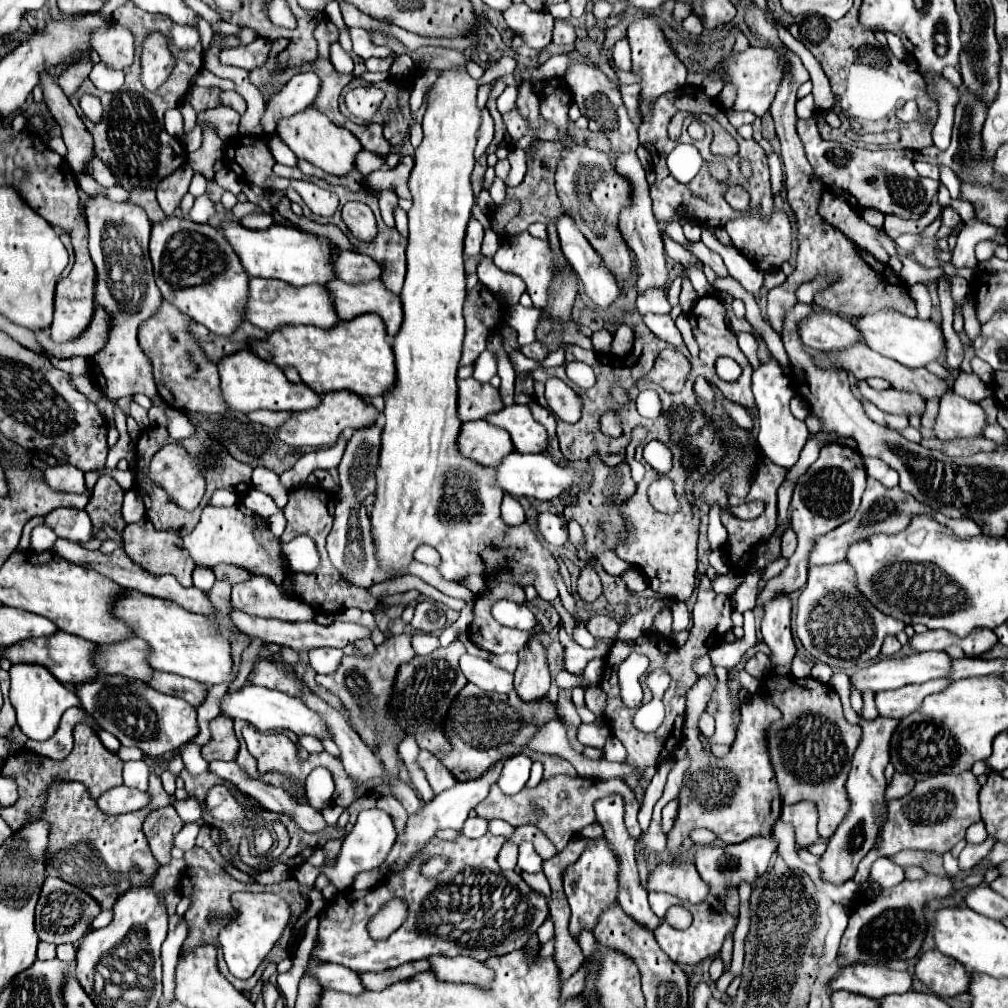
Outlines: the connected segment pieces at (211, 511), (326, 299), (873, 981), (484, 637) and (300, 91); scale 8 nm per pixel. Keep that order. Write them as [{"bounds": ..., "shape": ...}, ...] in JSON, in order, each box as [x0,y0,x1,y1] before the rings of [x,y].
[{"bounds":[183,504,283,584],"shape":[[[207,504],[201,512],[201,520],[195,526],[195,530],[183,538],[183,546],[189,550],[197,566],[209,568],[219,562],[225,562],[225,564],[246,569],[253,574],[273,578],[275,584],[281,584],[283,582],[281,566],[269,560],[269,556],[259,548],[253,533],[255,522],[257,522],[255,514],[247,510],[243,504],[235,504],[231,508],[223,508],[223,506],[219,508],[219,506]]]},{"bounds":[247,278,341,332],"shape":[[[253,278],[249,290],[251,292],[247,304],[247,320],[265,332],[275,332],[287,324],[315,324],[319,328],[333,328],[335,324],[341,322],[341,318],[335,314],[331,294],[323,284],[309,284],[295,288],[281,280]]]},{"bounds":[831,964,913,998],"shape":[[[855,964],[839,970],[831,982],[833,990],[849,990],[869,998],[885,998],[887,994],[905,994],[911,990],[913,976],[909,972],[895,972],[881,964]]]},{"bounds":[469,584,531,654],"shape":[[[495,584],[489,590],[481,592],[475,604],[475,618],[469,626],[469,638],[491,654],[515,654],[529,642],[531,632],[505,628],[491,616],[491,604],[499,598],[509,598],[523,604],[525,593],[522,587],[511,584]]]},{"bounds":[261,72,319,134],"shape":[[[315,72],[295,74],[271,102],[265,104],[265,112],[261,116],[261,128],[267,134],[275,132],[275,122],[279,118],[287,118],[305,110],[319,92],[319,78]]]}]

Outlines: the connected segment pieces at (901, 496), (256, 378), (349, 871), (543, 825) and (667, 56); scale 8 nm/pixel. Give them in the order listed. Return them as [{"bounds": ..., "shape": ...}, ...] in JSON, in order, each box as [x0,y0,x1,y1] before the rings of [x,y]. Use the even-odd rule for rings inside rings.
[{"bounds":[809,478,981,568],"shape":[[[867,478],[867,488],[865,488],[865,494],[863,494],[863,500],[861,500],[861,506],[855,514],[855,518],[851,518],[849,522],[845,522],[843,526],[837,526],[835,530],[827,532],[823,538],[817,538],[815,540],[815,550],[811,550],[809,554],[809,568],[811,566],[825,566],[825,564],[835,564],[835,562],[841,562],[845,560],[847,556],[847,550],[851,544],[855,542],[861,542],[861,540],[867,540],[869,536],[873,534],[899,534],[901,530],[905,530],[909,526],[909,520],[917,514],[923,514],[923,516],[929,516],[929,518],[935,518],[939,524],[947,526],[949,530],[953,530],[959,538],[969,538],[969,536],[977,536],[981,534],[981,528],[971,522],[969,518],[961,518],[961,520],[951,520],[935,510],[931,510],[929,506],[917,502],[915,498],[911,498],[911,494],[899,490],[899,486],[893,486],[893,488],[885,488],[879,480],[875,478]]]},{"bounds":[219,350,321,412],"shape":[[[243,350],[237,352],[233,356],[227,356],[219,362],[219,378],[221,378],[221,394],[223,400],[227,402],[227,406],[235,412],[253,412],[259,408],[265,410],[311,410],[317,408],[321,398],[315,390],[311,390],[309,386],[305,386],[303,382],[293,384],[285,378],[283,370],[279,370],[279,366],[261,360],[255,352]]]},{"bounds":[293,808,397,890],"shape":[[[379,808],[363,810],[363,812],[359,812],[353,830],[345,836],[343,846],[341,846],[341,852],[339,852],[333,868],[315,868],[315,866],[309,866],[309,864],[301,864],[301,866],[297,866],[293,870],[293,878],[299,884],[311,886],[311,882],[316,881],[319,872],[323,872],[323,874],[327,874],[331,878],[331,882],[333,882],[333,886],[337,890],[351,888],[351,882],[353,882],[355,874],[365,872],[365,870],[375,870],[375,868],[379,868],[383,864],[383,860],[387,858],[391,846],[395,844],[395,838],[397,838],[397,832],[395,832],[395,826],[393,826],[393,820],[391,820],[389,814],[385,814]]]},{"bounds":[475,776,639,850],"shape":[[[551,776],[549,780],[541,780],[535,788],[523,788],[517,796],[505,796],[499,786],[491,786],[487,798],[475,808],[475,812],[483,818],[501,818],[513,827],[523,826],[523,824],[535,824],[539,830],[543,830],[549,840],[561,850],[573,836],[579,834],[579,830],[587,824],[595,824],[595,810],[593,802],[599,798],[605,798],[607,794],[619,794],[625,802],[625,828],[627,832],[637,840],[639,838],[639,822],[637,822],[637,812],[639,812],[639,802],[635,800],[633,790],[619,778],[613,780],[597,780],[597,778],[569,778],[569,776]],[[559,792],[567,792],[567,798],[561,800]],[[539,808],[539,816],[535,810]]]},{"bounds":[627,18,687,118],"shape":[[[655,18],[635,20],[627,28],[627,38],[629,38],[629,44],[631,44],[631,72],[641,78],[639,80],[639,86],[641,86],[639,114],[641,114],[641,118],[647,118],[647,114],[651,114],[651,104],[655,102],[655,98],[659,98],[661,94],[665,94],[669,90],[677,90],[685,84],[687,68],[679,62],[675,52],[669,48],[669,44],[663,36],[663,30],[655,22]]]}]

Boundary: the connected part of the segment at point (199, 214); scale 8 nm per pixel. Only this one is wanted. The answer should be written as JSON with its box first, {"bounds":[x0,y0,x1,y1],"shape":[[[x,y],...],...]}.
{"bounds":[189,194,215,222],"shape":[[[207,194],[195,198],[195,204],[189,212],[189,218],[193,222],[209,222],[209,218],[215,214],[215,204],[211,202],[211,198]]]}

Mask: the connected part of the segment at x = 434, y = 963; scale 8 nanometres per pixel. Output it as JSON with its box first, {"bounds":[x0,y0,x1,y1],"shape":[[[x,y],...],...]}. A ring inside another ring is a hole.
{"bounds":[429,956,493,986],"shape":[[[431,956],[429,962],[431,962],[431,970],[437,974],[439,980],[473,982],[479,986],[487,986],[493,978],[493,972],[483,962],[465,956],[457,956],[453,958],[453,962],[449,962],[449,958],[443,956]]]}

